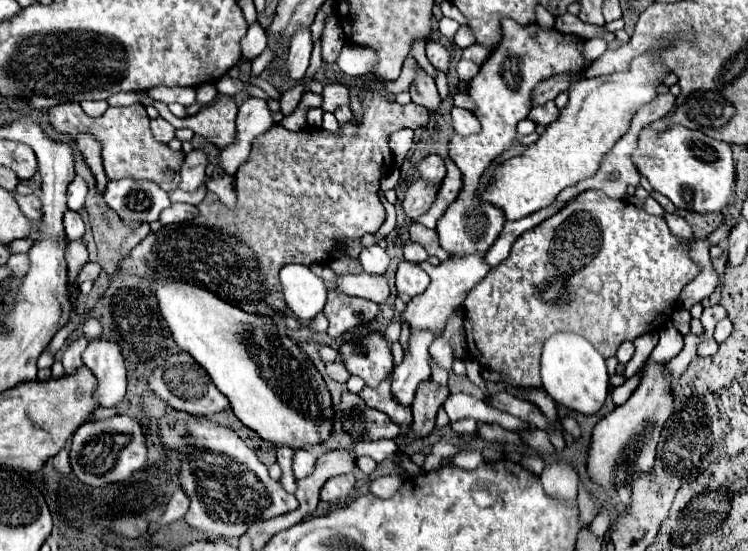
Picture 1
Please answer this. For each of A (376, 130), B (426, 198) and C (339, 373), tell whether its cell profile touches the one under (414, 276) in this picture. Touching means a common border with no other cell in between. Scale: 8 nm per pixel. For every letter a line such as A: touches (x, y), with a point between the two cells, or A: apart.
A: apart
B: apart
C: apart

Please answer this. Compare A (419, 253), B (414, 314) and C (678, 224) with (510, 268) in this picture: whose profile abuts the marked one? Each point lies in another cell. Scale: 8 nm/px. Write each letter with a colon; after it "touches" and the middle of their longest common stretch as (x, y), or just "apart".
A: apart
B: touches (473, 287)
C: touches (671, 231)

